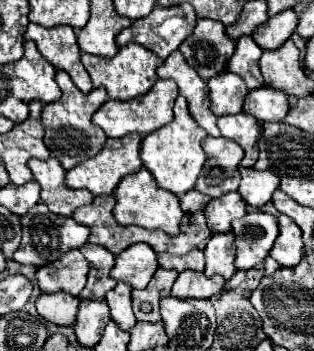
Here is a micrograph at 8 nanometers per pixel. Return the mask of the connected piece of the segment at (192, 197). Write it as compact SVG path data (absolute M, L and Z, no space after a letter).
M189 190L185 196L181 196L181 208L183 208L183 212L199 212L207 206L209 200L211 200L209 196L205 196L197 190Z

